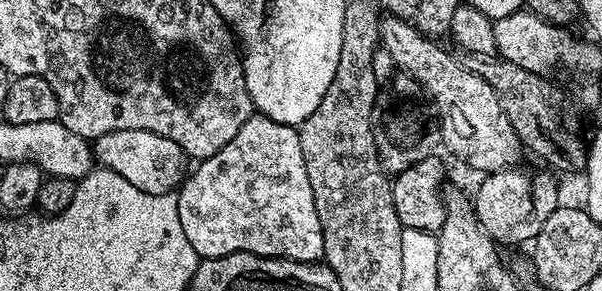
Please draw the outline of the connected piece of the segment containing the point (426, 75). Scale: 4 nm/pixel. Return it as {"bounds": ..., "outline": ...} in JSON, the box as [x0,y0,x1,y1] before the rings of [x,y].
{"bounds":[378,17,524,172],"outline":[[[383,17],[378,24],[378,41],[388,50],[397,69],[412,75],[430,95],[438,110],[438,123],[442,125],[441,145],[447,146],[453,157],[484,172],[509,170],[519,165],[518,157],[524,153],[524,147],[512,124],[508,124],[508,116],[504,116],[504,108],[500,108],[500,100],[496,100],[488,80],[463,64],[462,67],[435,39],[425,38],[413,21]]]}

